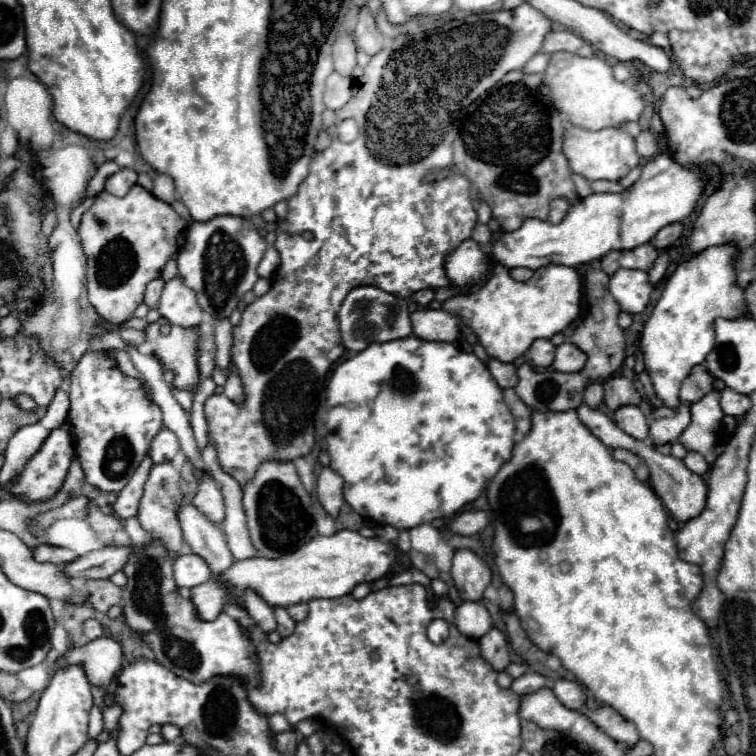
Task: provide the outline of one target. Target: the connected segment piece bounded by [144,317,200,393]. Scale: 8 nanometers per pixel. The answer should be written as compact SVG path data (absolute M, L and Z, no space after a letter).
M164 317L156 323L148 323L144 335L148 341L156 343L156 357L162 367L174 373L172 387L194 393L200 385L198 327L184 329L180 325L170 325L170 331L162 333L162 325L168 325Z

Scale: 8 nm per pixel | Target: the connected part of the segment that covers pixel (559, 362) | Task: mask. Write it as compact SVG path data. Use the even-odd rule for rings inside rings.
M562 343L556 347L556 359L554 359L554 369L562 373L574 373L580 371L586 363L588 355L578 349L574 343Z

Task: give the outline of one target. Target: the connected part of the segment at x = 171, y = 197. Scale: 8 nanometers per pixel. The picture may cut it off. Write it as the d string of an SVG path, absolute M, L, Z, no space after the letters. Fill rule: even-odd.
M158 175L158 177L154 179L152 195L158 197L160 201L164 201L164 203L172 203L172 201L176 201L176 189L174 189L174 181L172 181L172 177L168 177L168 175Z

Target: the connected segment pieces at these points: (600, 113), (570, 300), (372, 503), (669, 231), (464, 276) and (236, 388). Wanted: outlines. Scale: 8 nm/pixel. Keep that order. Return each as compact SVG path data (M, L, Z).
M564 51L552 53L544 71L544 85L550 91L554 107L566 113L572 125L582 129L620 127L624 121L638 121L644 109L638 89L628 81L616 81L604 57L580 57Z
M496 263L484 285L468 293L452 295L442 303L442 309L454 317L458 315L458 319L476 333L488 357L512 363L528 351L532 341L562 333L578 317L580 297L580 277L572 267L546 265L536 269L528 281L514 281L508 271Z
M418 337L394 339L388 343L372 343L372 347L366 347L352 359L340 363L328 381L326 429L328 429L326 443L328 443L330 467L344 479L344 499L364 519L372 519L380 525L392 525L396 529L412 529L422 523L430 523L438 517L452 517L466 503L472 503L478 495L482 495L484 487L488 485L488 479L492 479L492 475L496 475L496 471L512 457L514 431L516 431L512 413L508 411L508 405L502 399L502 389L496 387L496 381L492 379L488 367L474 353L460 351L452 343L432 343Z
M670 223L666 227L662 227L656 237L652 239L652 245L658 247L658 249L666 249L670 247L678 237L682 235L682 223Z
M464 239L452 255L446 259L446 273L454 285L464 287L466 283L476 283L486 277L488 257L474 239Z
M230 365L230 373L228 373L228 381L224 385L224 395L228 399L232 399L234 403L244 403L244 387L242 387L242 379L238 375L238 369L234 365Z

